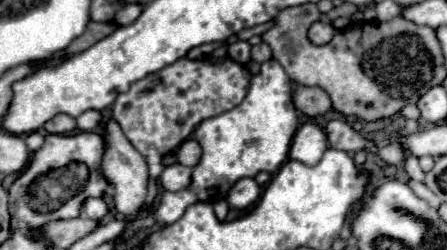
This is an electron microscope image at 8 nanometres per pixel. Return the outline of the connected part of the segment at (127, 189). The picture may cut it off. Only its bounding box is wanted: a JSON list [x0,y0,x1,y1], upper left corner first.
[102,121,148,215]

